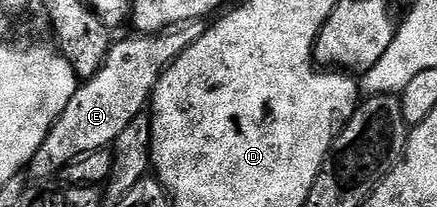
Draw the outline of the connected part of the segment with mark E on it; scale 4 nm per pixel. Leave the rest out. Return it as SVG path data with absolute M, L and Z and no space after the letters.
M195 20L156 34L135 33L134 38L122 38L119 42L117 39L106 53L102 67L79 85L72 100L68 100L68 108L52 124L44 144L30 158L29 173L38 178L50 178L53 174L55 177L76 156L113 144L116 136L147 109L159 76L197 38L204 36L206 27L205 21Z

